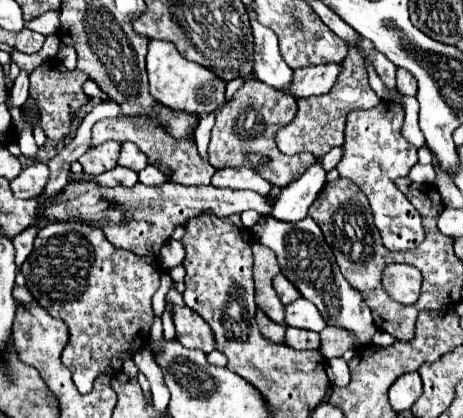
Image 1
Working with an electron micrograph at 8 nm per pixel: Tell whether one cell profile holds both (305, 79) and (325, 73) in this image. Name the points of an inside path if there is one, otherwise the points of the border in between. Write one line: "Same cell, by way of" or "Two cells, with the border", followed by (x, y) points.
Same cell, by way of (323, 83)

